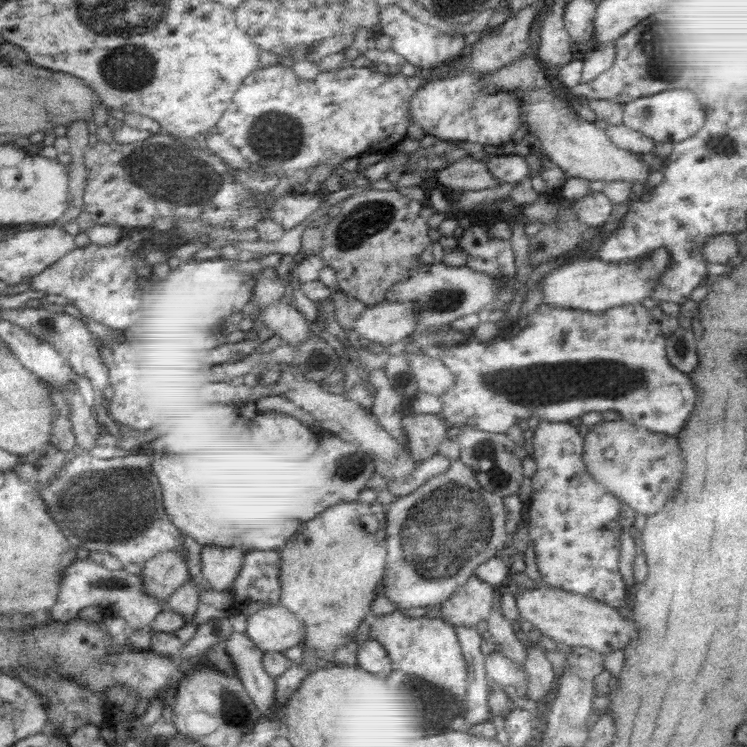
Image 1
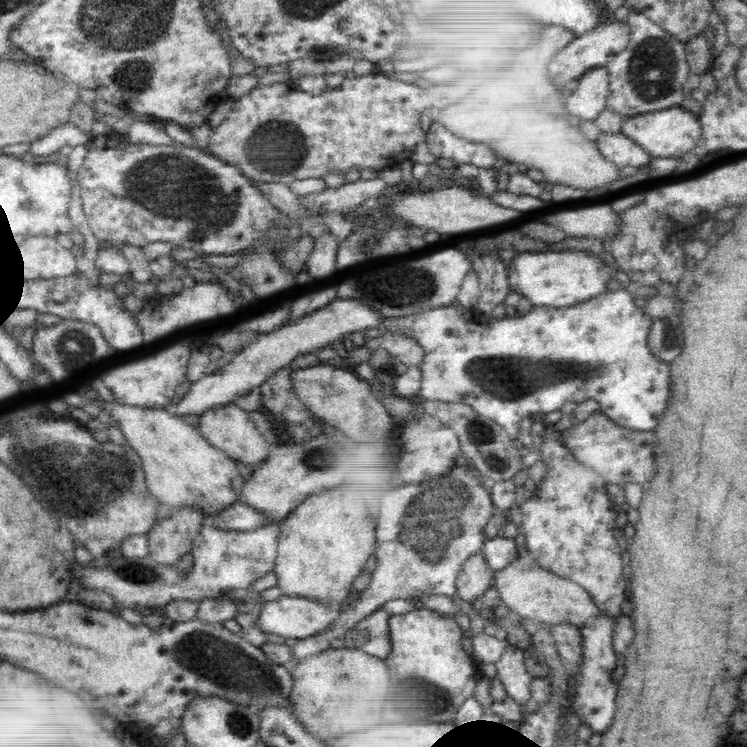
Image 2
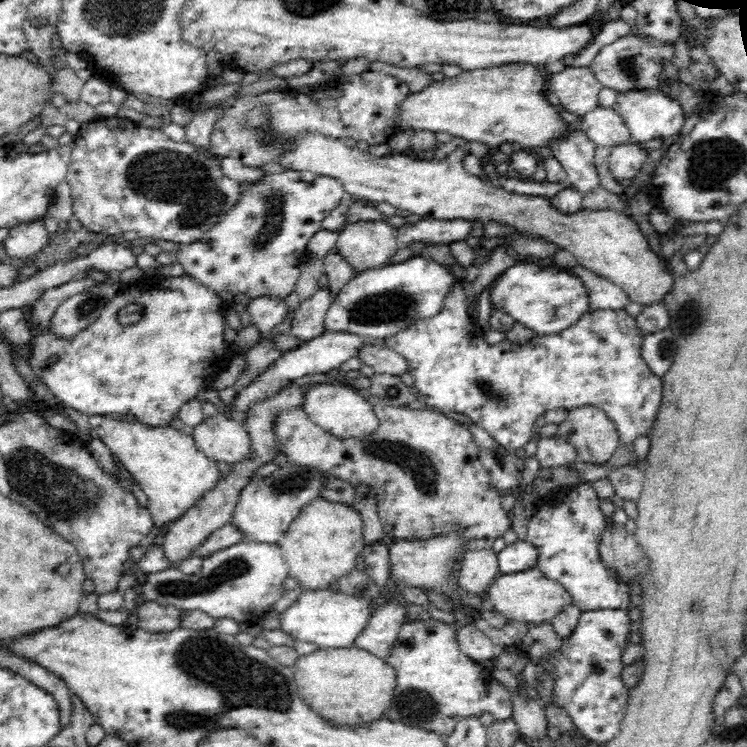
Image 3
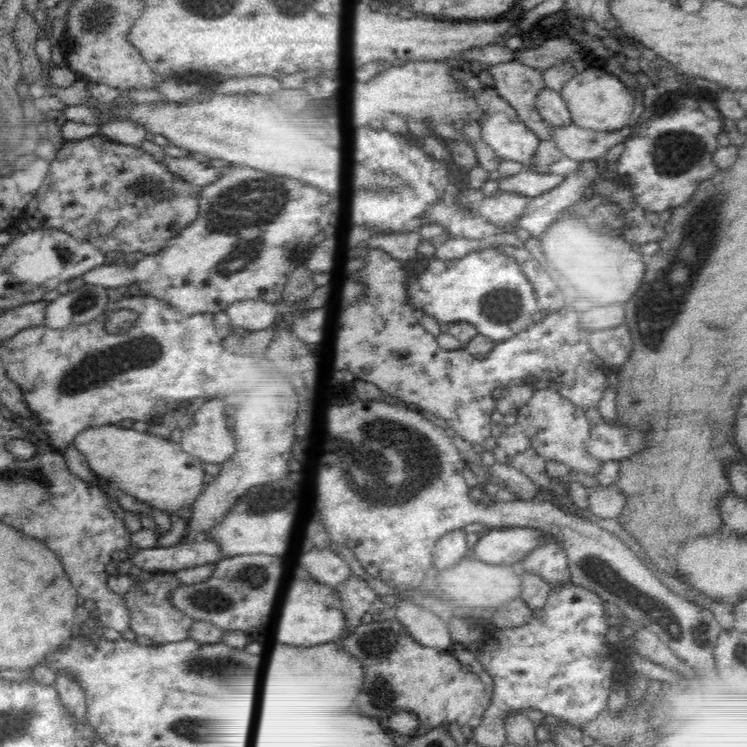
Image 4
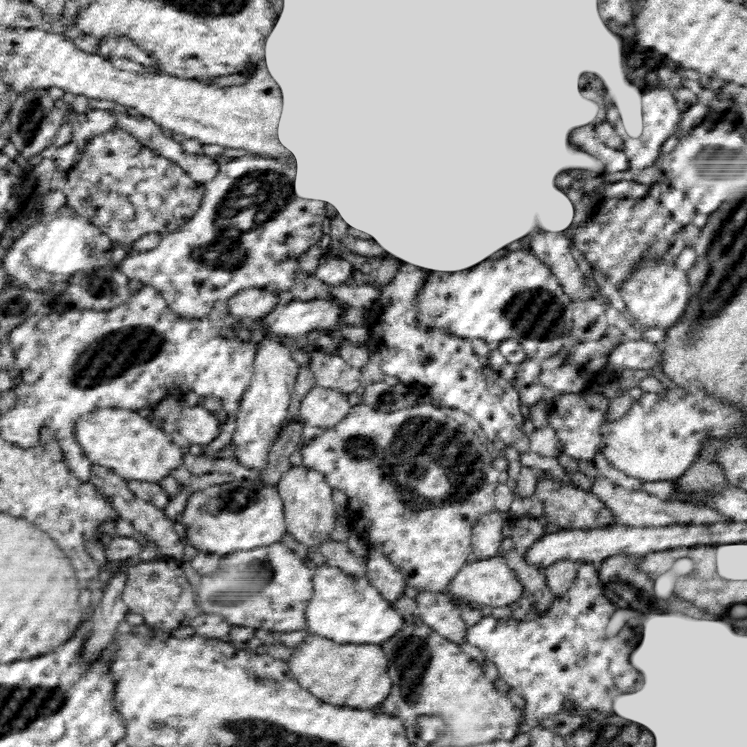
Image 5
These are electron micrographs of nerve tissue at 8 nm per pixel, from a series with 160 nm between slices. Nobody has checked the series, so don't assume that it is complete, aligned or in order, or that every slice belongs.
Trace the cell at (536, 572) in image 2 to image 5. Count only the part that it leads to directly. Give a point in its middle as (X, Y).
(491, 583)

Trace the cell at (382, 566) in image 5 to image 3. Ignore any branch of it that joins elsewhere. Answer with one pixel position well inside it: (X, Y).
(386, 623)

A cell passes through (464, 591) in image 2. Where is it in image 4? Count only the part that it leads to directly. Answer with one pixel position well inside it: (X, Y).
(451, 548)

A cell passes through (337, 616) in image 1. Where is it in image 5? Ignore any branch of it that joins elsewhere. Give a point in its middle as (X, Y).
(309, 504)

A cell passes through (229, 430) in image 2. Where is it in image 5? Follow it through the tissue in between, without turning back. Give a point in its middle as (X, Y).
(197, 424)

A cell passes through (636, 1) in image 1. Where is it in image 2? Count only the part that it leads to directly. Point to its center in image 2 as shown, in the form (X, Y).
(599, 48)

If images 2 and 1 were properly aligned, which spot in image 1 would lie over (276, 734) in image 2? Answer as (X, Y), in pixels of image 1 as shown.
(278, 739)

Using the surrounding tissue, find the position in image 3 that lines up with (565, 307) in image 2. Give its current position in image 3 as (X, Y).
(569, 320)

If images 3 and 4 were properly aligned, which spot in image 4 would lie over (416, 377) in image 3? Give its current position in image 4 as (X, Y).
(368, 374)

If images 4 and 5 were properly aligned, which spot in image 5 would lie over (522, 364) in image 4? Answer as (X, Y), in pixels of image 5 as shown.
(560, 371)

